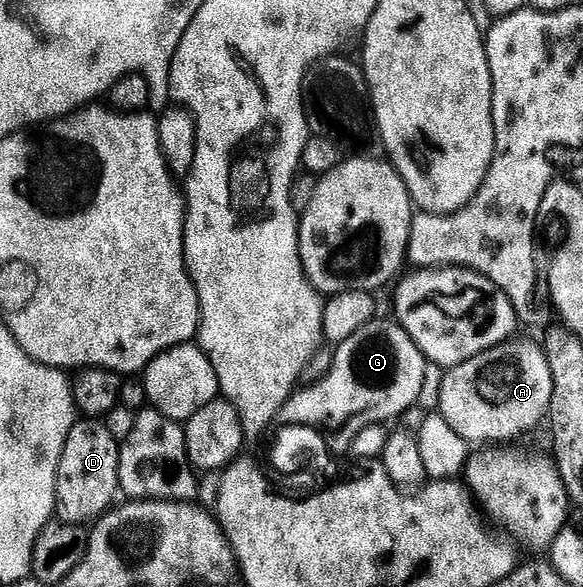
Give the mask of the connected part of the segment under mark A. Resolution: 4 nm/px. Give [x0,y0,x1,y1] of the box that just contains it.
[437,342,553,446]

